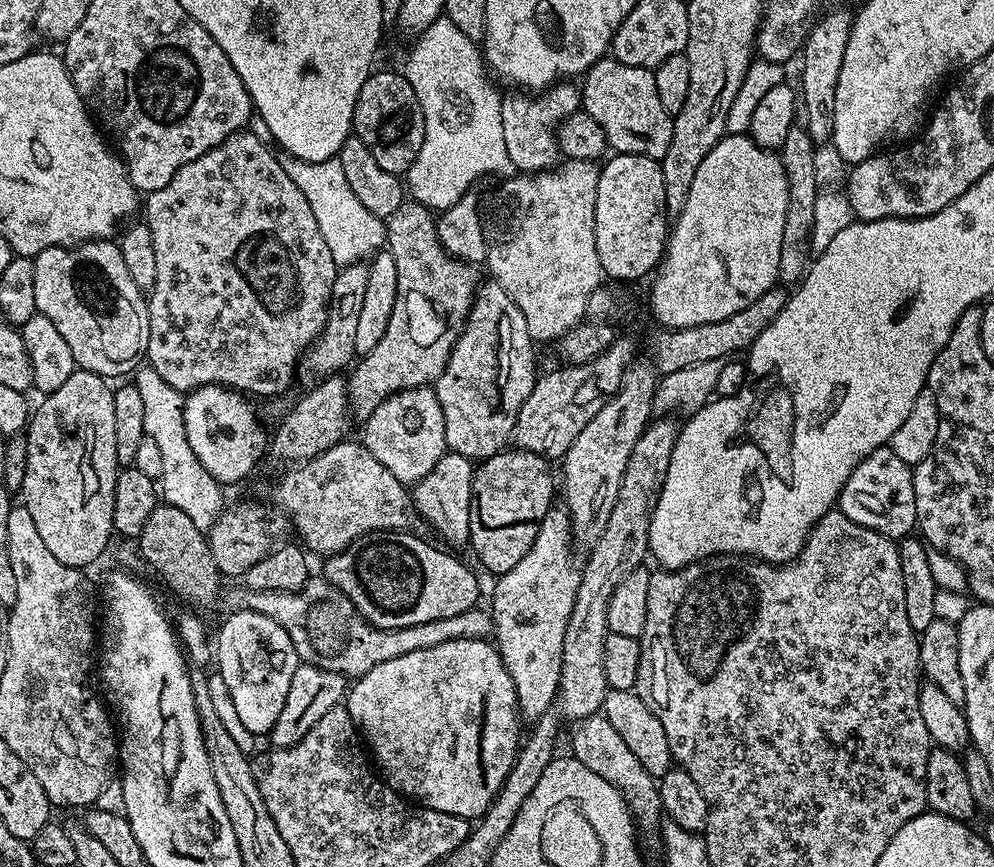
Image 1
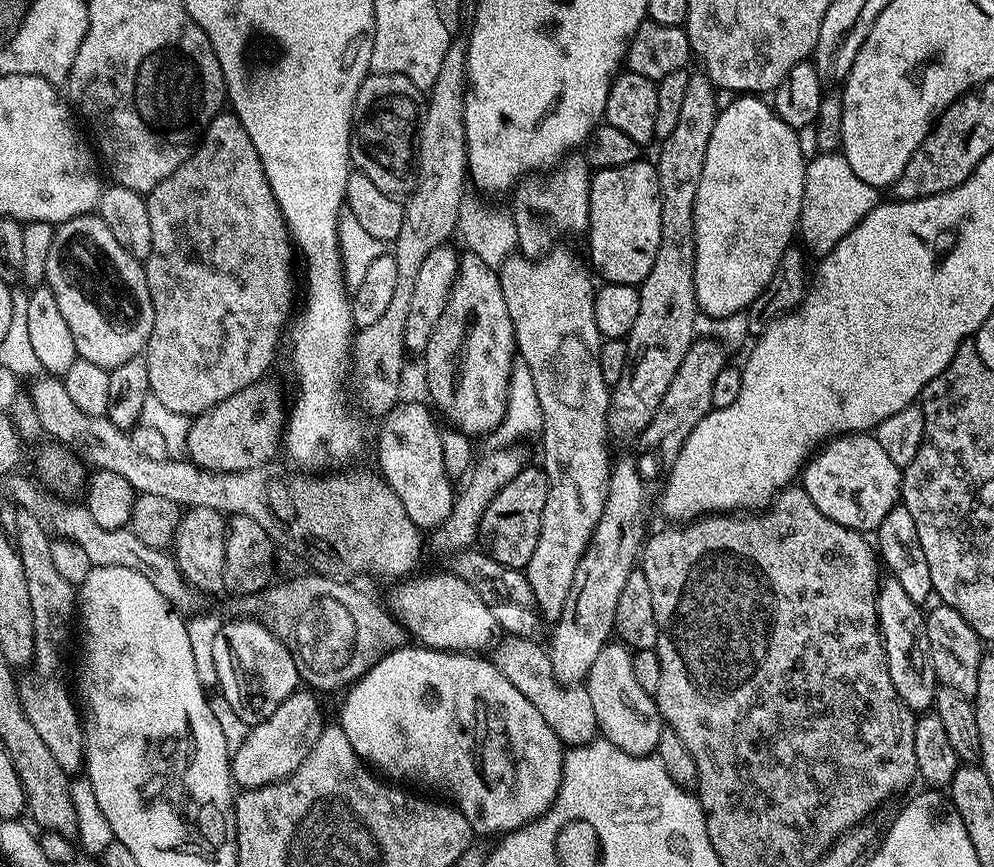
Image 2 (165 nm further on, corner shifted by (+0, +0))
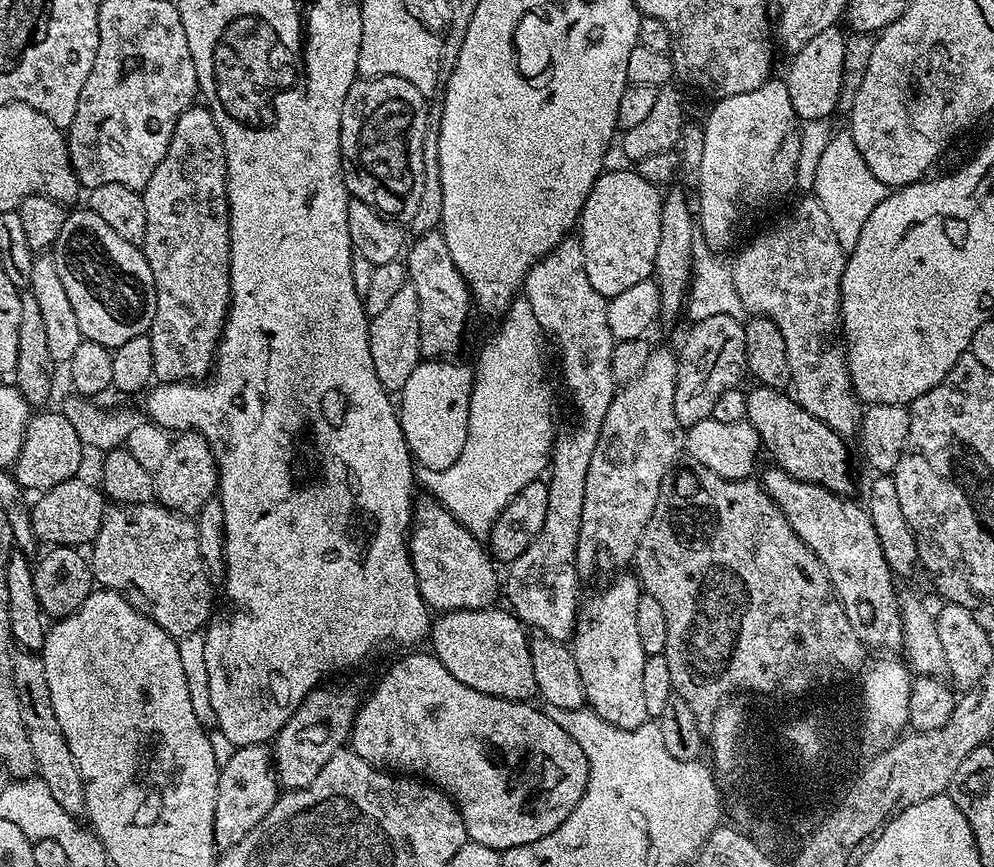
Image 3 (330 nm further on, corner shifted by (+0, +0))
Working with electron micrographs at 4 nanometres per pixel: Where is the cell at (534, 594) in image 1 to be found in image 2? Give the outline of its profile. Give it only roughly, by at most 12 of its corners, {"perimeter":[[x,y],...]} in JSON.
{"perimeter":[[553,250],[498,269],[542,406],[526,575],[559,618],[606,504],[610,385],[593,277]]}

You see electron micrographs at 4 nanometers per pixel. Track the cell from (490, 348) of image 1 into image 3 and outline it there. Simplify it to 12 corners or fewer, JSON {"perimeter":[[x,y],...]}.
{"perimeter":[[443,231],[406,248],[424,360],[451,357],[474,297]]}

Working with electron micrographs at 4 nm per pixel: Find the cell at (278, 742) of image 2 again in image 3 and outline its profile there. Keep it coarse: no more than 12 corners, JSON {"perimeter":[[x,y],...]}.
{"perimeter":[[265,745],[220,765],[214,842],[242,842],[282,794]]}

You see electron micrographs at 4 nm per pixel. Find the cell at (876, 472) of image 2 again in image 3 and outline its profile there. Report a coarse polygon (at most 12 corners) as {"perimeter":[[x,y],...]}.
{"perimeter":[[787,391],[746,398],[775,467],[851,493],[845,437]]}

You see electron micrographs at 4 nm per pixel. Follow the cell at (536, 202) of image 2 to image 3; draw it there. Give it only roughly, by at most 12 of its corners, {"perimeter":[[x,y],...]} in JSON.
{"perimeter":[[565,238],[522,296],[556,339],[576,425],[555,437],[546,522],[507,565],[507,607],[568,642],[586,470],[618,386],[608,300]]}

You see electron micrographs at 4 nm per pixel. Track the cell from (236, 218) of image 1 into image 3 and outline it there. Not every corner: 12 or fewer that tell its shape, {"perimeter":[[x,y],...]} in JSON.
{"perimeter":[[178,118],[142,195],[154,377],[199,382],[232,302],[226,150]]}

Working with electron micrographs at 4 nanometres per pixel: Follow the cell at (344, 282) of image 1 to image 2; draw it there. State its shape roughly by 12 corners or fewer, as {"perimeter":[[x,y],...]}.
{"perimeter":[[268,383],[195,417],[187,459],[207,472],[264,468],[286,404]]}

